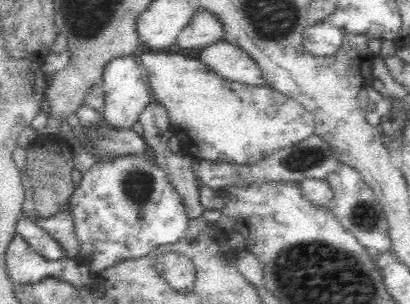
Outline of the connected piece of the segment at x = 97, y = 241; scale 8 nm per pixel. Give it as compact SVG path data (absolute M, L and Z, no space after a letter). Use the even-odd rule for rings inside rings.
M153 158L95 164L75 186L70 202L80 248L74 258L80 264L88 265L93 273L127 260L136 260L156 247L177 243L185 235L189 219L185 217L179 195L167 181L166 173L155 165Z

